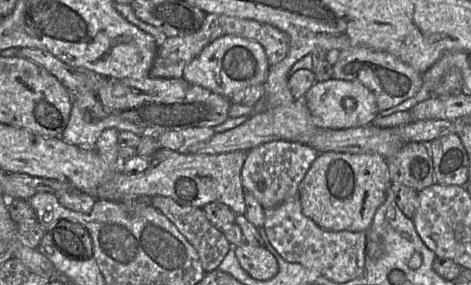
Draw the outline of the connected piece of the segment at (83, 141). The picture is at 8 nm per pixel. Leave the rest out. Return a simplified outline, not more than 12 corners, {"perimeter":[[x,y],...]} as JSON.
{"perimeter":[[72,94],[69,122],[61,138],[95,149],[106,129],[143,135],[143,129],[116,115],[91,119]]}

